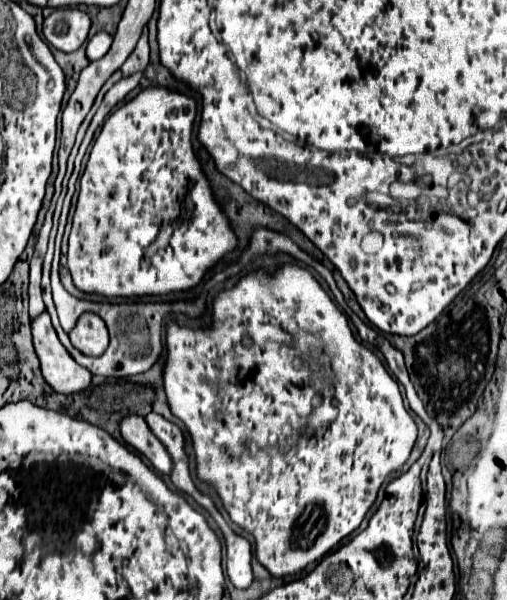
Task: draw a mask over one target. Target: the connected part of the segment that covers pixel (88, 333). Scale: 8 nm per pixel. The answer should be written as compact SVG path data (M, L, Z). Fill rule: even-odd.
M83 313L69 333L69 339L73 347L77 347L83 355L93 355L99 357L107 345L109 345L109 335L103 319L95 313Z

